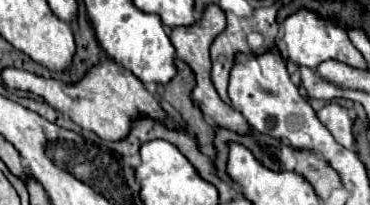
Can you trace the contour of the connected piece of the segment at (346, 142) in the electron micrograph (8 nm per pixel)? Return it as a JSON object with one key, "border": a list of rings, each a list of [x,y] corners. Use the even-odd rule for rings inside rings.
{"border":[[[329,103],[325,105],[321,111],[317,111],[321,123],[331,131],[331,135],[335,137],[335,141],[347,149],[353,147],[353,119],[349,117],[349,111],[337,103]]]}

